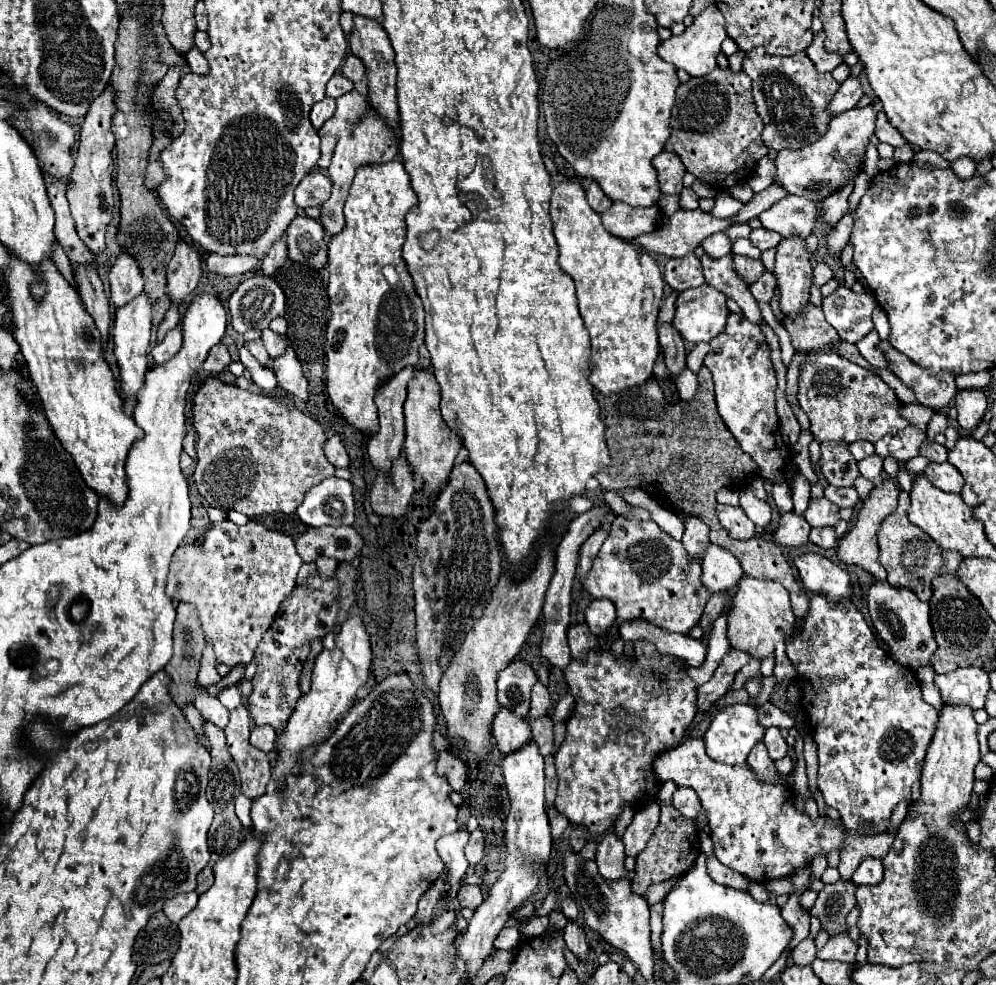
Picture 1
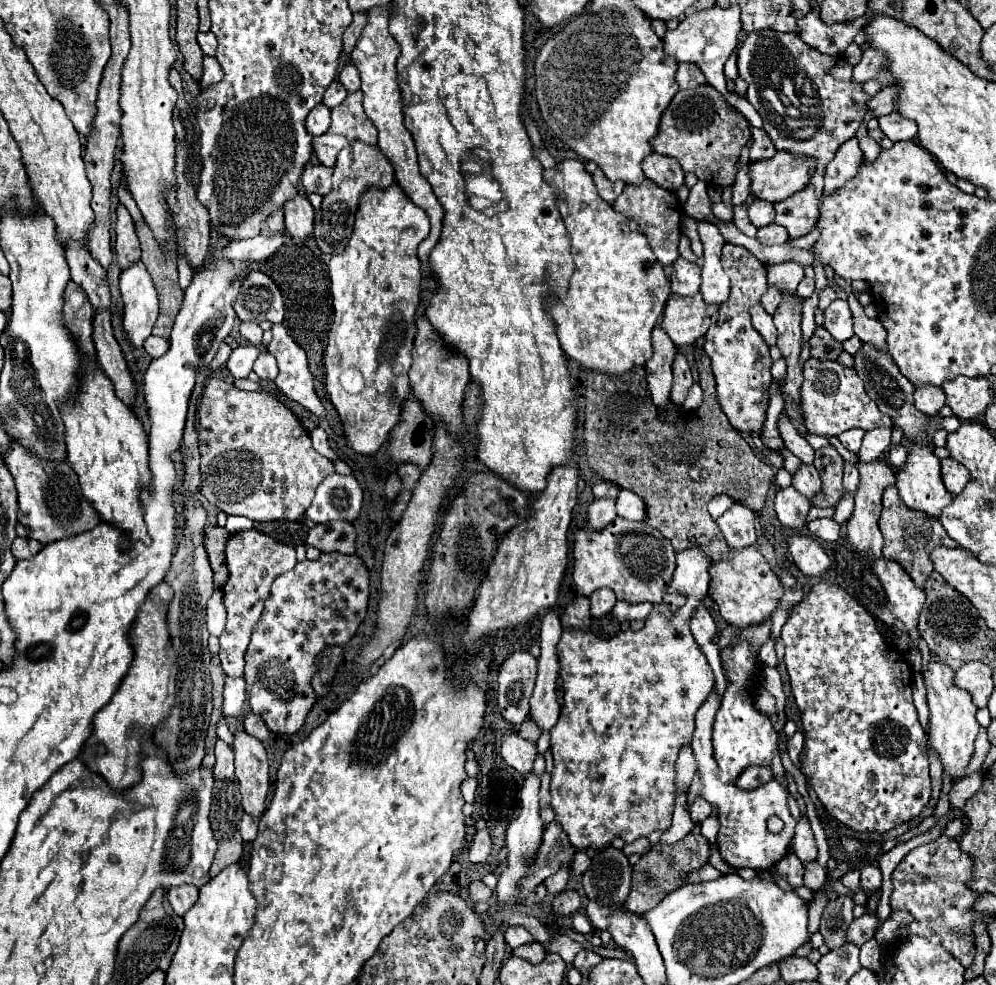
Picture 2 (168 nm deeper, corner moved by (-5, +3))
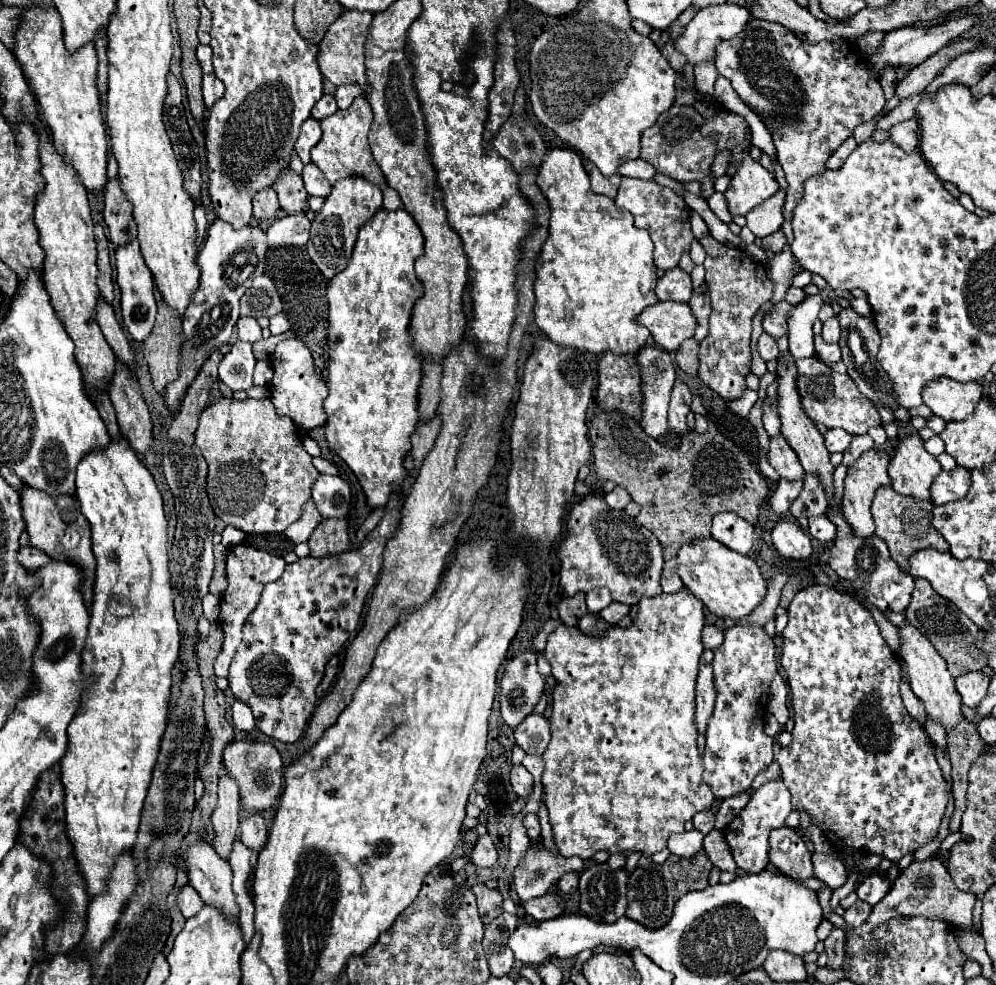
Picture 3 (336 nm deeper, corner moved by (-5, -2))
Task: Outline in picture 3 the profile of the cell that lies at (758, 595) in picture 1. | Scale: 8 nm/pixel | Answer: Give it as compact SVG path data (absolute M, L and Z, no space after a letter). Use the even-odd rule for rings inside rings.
M691 539L683 543L677 551L677 575L683 585L705 603L705 607L717 617L731 617L739 621L749 615L765 597L765 579L757 567L757 563L739 555L715 539Z

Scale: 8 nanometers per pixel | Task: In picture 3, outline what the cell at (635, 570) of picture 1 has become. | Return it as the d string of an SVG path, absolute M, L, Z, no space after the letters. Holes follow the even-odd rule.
M597 493L587 495L583 501L575 503L567 513L567 531L565 531L565 539L557 549L557 557L561 561L559 583L567 595L573 595L579 591L587 593L595 587L607 587L613 599L625 605L635 605L641 597L661 595L659 579L663 569L663 553L657 537L645 527L635 527L631 523L631 517L627 517L623 511L611 511L605 505L603 497Z

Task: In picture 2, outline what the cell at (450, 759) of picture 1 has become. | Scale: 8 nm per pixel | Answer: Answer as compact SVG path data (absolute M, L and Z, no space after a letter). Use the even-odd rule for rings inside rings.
M475 778L463 780L463 784L461 784L461 794L463 794L463 798L465 798L467 802L473 802L475 792L477 792L477 780L475 780Z

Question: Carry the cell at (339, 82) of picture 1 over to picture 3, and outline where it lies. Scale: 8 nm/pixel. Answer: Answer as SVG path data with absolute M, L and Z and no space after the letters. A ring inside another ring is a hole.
M323 95L321 101L317 101L317 103L313 105L313 109L311 109L311 117L317 119L317 121L321 121L323 117L329 117L329 115L335 113L335 111L337 111L337 105L335 105L333 95Z

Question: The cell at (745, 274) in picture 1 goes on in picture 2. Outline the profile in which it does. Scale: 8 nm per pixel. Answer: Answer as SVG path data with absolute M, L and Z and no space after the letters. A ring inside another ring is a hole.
M725 244L721 254L723 270L731 280L731 296L719 308L717 324L709 328L705 334L705 354L711 358L711 368L717 380L717 398L721 410L729 418L731 426L739 432L751 436L753 432L761 432L765 424L765 412L769 406L771 394L771 366L773 358L769 354L769 346L761 340L761 334L753 328L749 308L761 300L767 288L767 268L759 262L747 248Z

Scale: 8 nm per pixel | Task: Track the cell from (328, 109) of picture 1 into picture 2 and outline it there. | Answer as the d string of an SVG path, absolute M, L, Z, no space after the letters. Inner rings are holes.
M317 104L309 116L307 116L307 132L311 136L321 136L331 124L331 108L325 108L325 104Z

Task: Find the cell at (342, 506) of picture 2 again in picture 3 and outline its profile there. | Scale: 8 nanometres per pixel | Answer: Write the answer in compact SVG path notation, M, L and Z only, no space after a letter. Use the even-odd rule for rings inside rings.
M319 475L313 483L311 497L321 517L347 517L351 503L349 483L337 475Z

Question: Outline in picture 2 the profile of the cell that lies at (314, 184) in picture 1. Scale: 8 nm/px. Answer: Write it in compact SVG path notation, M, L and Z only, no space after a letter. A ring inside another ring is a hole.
M307 166L303 170L303 176L301 176L301 184L305 188L305 192L315 192L319 196L327 196L331 192L331 174L333 170L331 168L325 168L325 166Z

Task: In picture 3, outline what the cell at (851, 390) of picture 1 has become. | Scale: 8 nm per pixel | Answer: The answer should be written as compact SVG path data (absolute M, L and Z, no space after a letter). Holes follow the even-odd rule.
M799 359L797 361L797 393L801 393L801 407L805 409L807 417L823 423L827 429L839 427L851 435L867 433L869 427L881 425L881 417L875 405L863 397L849 375L835 373L819 359Z

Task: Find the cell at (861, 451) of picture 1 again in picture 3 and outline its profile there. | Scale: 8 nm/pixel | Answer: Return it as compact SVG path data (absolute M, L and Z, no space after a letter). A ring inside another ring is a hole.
M827 429L827 433L823 435L823 441L825 441L825 447L829 449L829 453L845 451L851 443L851 435L843 429Z

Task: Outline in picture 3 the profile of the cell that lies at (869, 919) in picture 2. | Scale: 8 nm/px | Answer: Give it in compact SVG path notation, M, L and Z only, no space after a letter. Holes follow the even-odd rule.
M929 857L929 859L925 859L925 861L913 861L907 869L903 869L903 871L899 873L899 877L895 879L891 891L883 897L881 903L877 903L877 905L873 907L873 911L871 911L871 915L869 915L867 921L873 923L873 925L883 925L883 923L889 921L891 917L925 915L925 917L931 917L931 919L947 921L947 923L951 923L951 925L955 925L955 927L959 927L959 929L971 929L971 911L973 911L973 905L975 905L975 895L973 895L973 893L961 893L961 891L953 885L953 881L951 881L951 877L949 877L945 865L943 865L937 857Z

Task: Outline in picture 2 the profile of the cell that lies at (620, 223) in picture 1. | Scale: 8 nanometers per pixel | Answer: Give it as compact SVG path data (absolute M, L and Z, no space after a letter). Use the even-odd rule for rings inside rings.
M645 180L641 186L625 186L623 194L613 202L613 208L621 214L625 214L629 220L635 220L641 232L647 236L647 242L651 250L655 252L655 258L661 264L673 264L679 258L677 244L679 244L679 224L681 224L681 204L677 196L669 190L659 188L655 182Z

